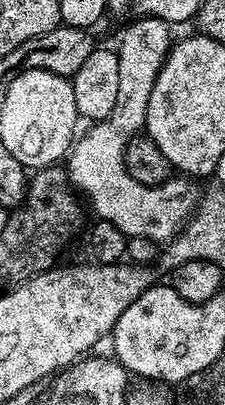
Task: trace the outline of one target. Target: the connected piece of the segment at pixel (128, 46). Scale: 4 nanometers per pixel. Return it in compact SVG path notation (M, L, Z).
M140 16L137 19L125 28L118 45L118 101L114 104L114 112L103 122L91 123L87 127L89 130L72 143L66 155L67 181L85 199L88 197L92 201L97 219L124 218L122 229L128 238L144 237L164 244L183 230L202 197L202 190L188 176L169 176L162 184L147 186L138 184L138 180L126 172L124 144L144 130L150 91L174 41L174 35L168 31L171 30L169 23L161 18Z

